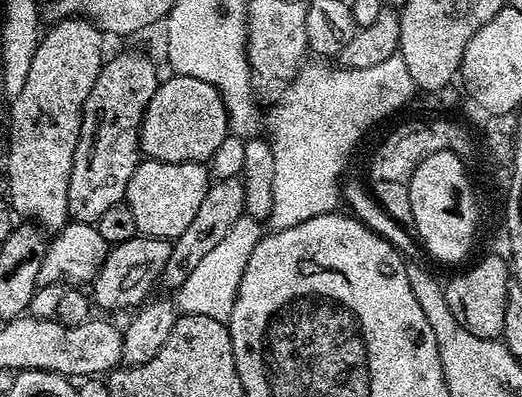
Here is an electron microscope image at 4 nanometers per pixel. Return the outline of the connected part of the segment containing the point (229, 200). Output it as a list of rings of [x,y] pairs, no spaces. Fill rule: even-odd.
[[[235,177],[213,181],[209,185],[206,196],[202,196],[202,205],[198,207],[190,228],[186,228],[186,232],[182,232],[182,236],[178,236],[172,242],[170,260],[166,260],[164,265],[162,286],[164,282],[169,292],[179,290],[186,276],[190,276],[190,272],[194,272],[194,267],[206,257],[206,252],[212,251],[226,236],[226,232],[234,228],[236,221],[243,217],[245,217],[245,210],[241,179]]]

